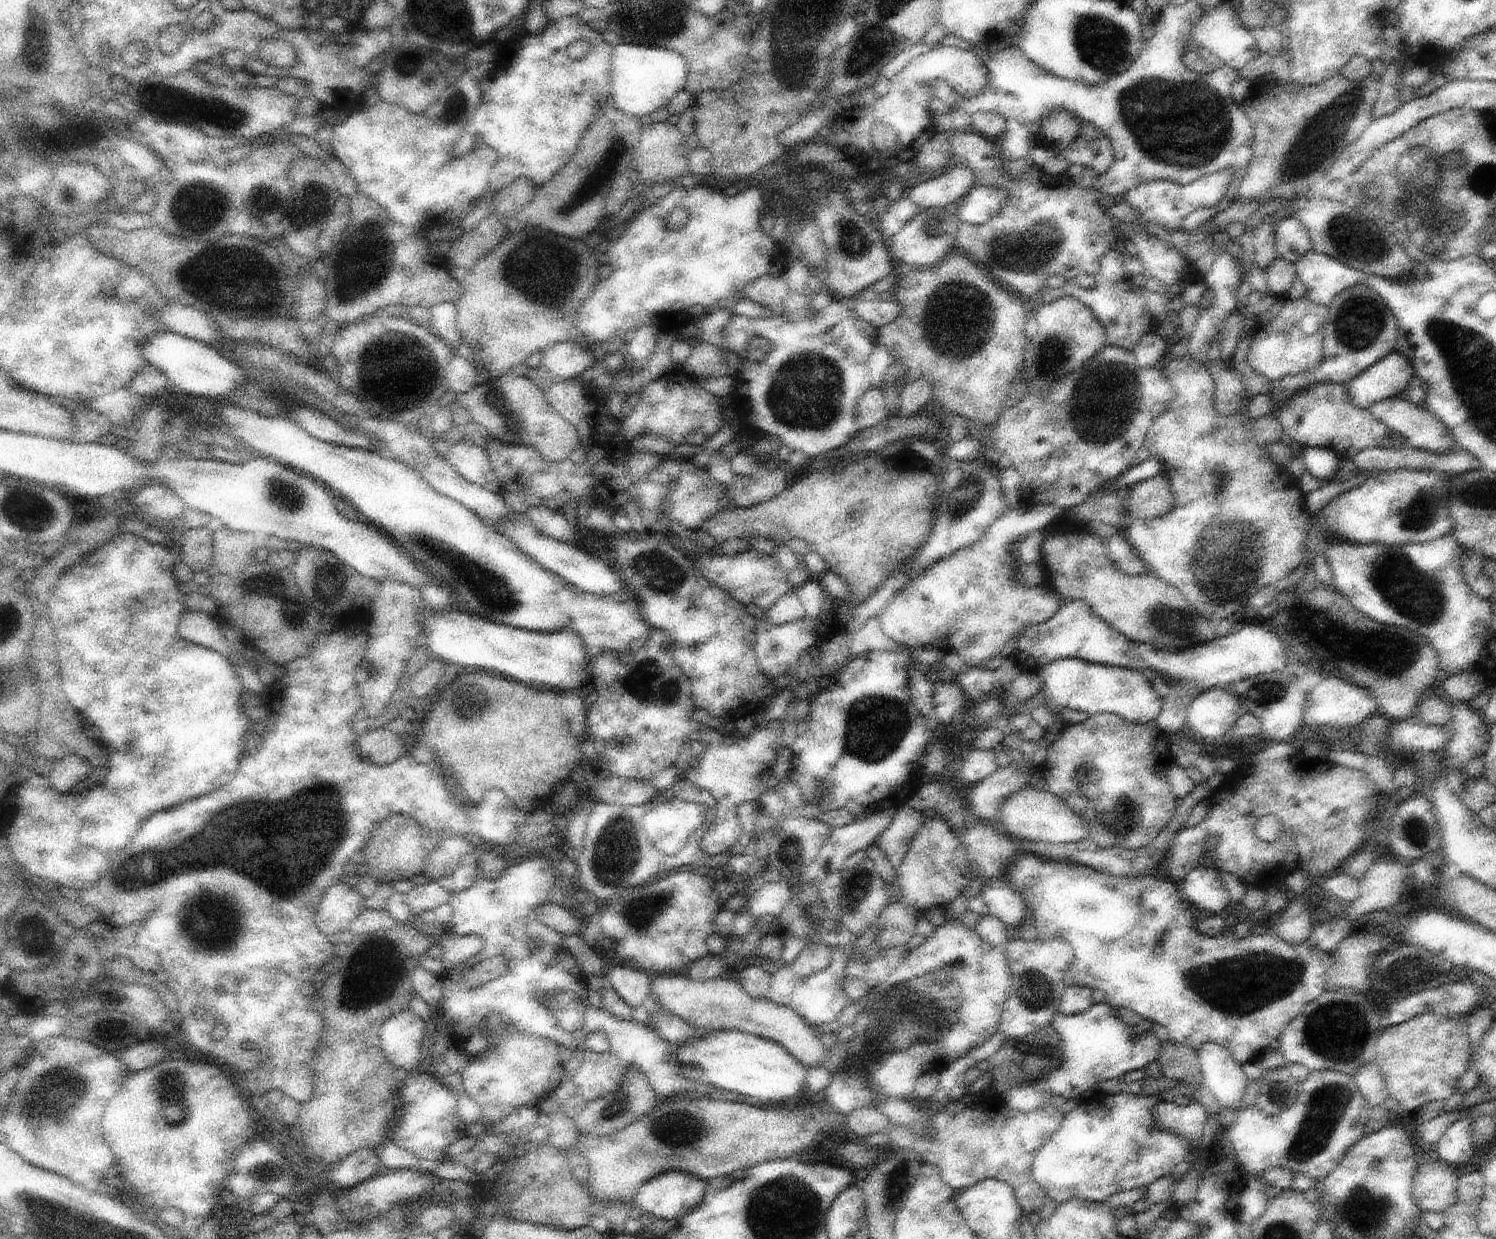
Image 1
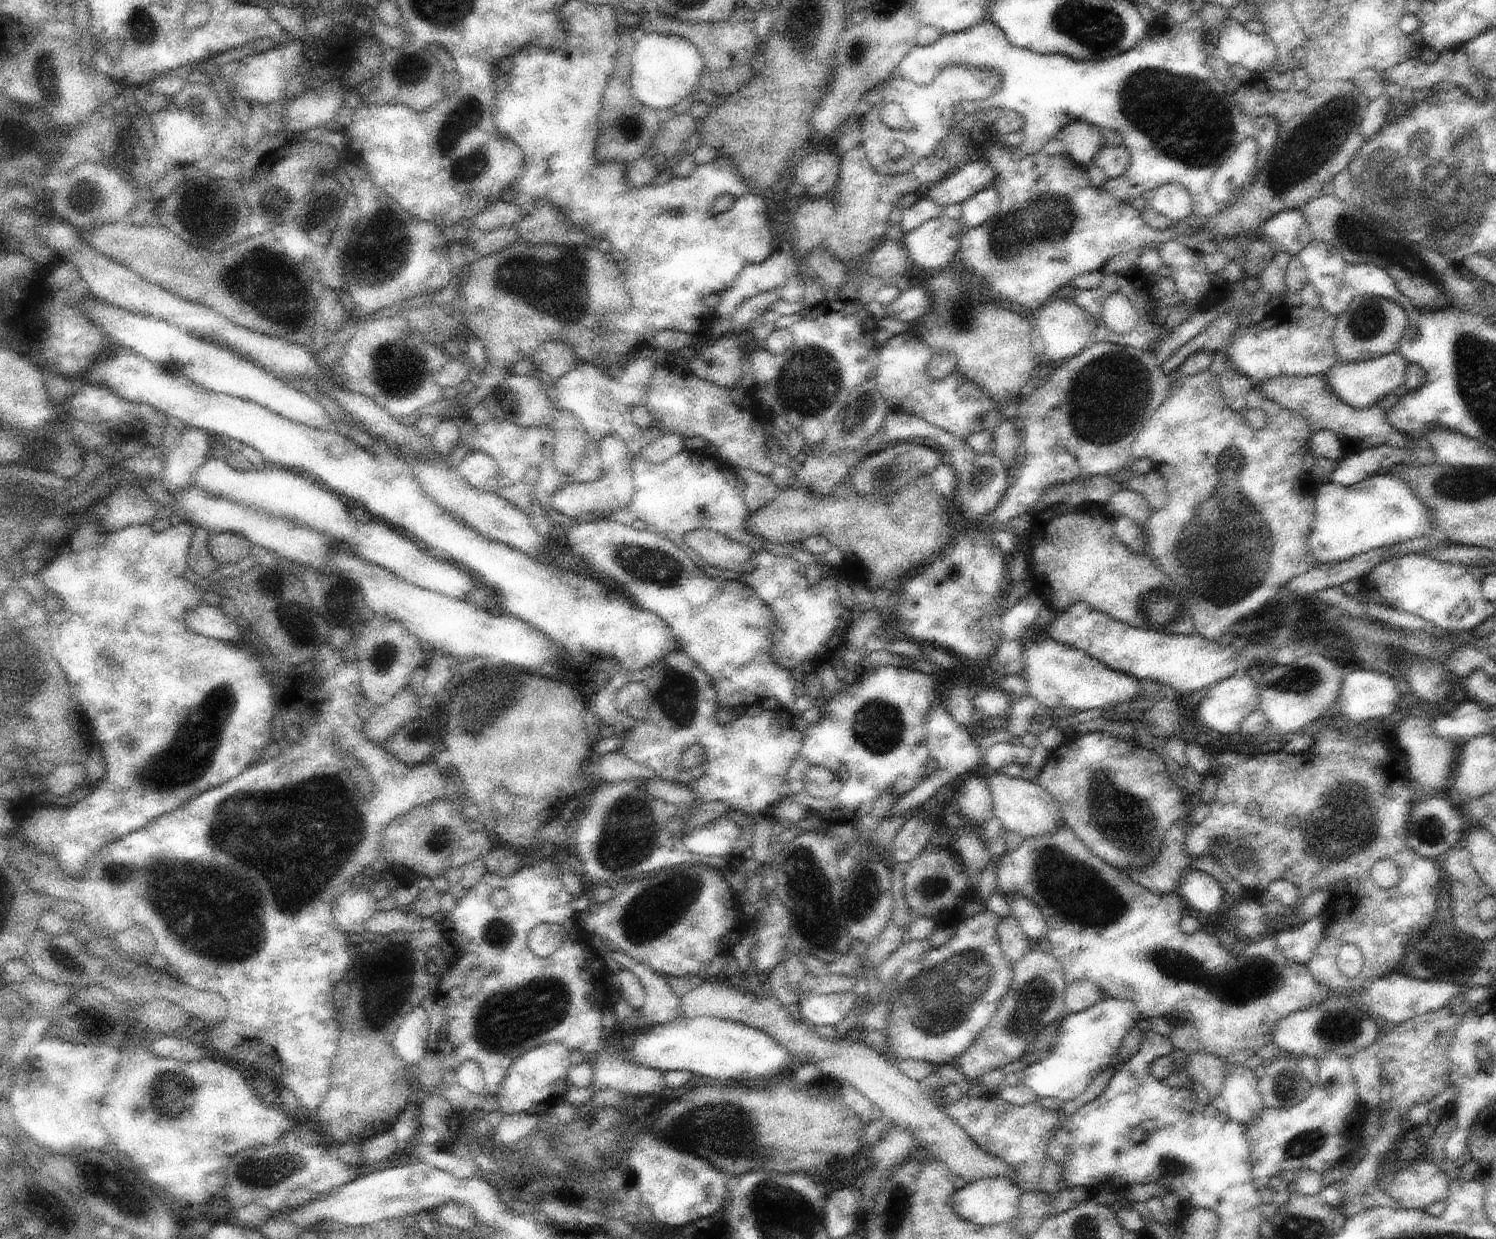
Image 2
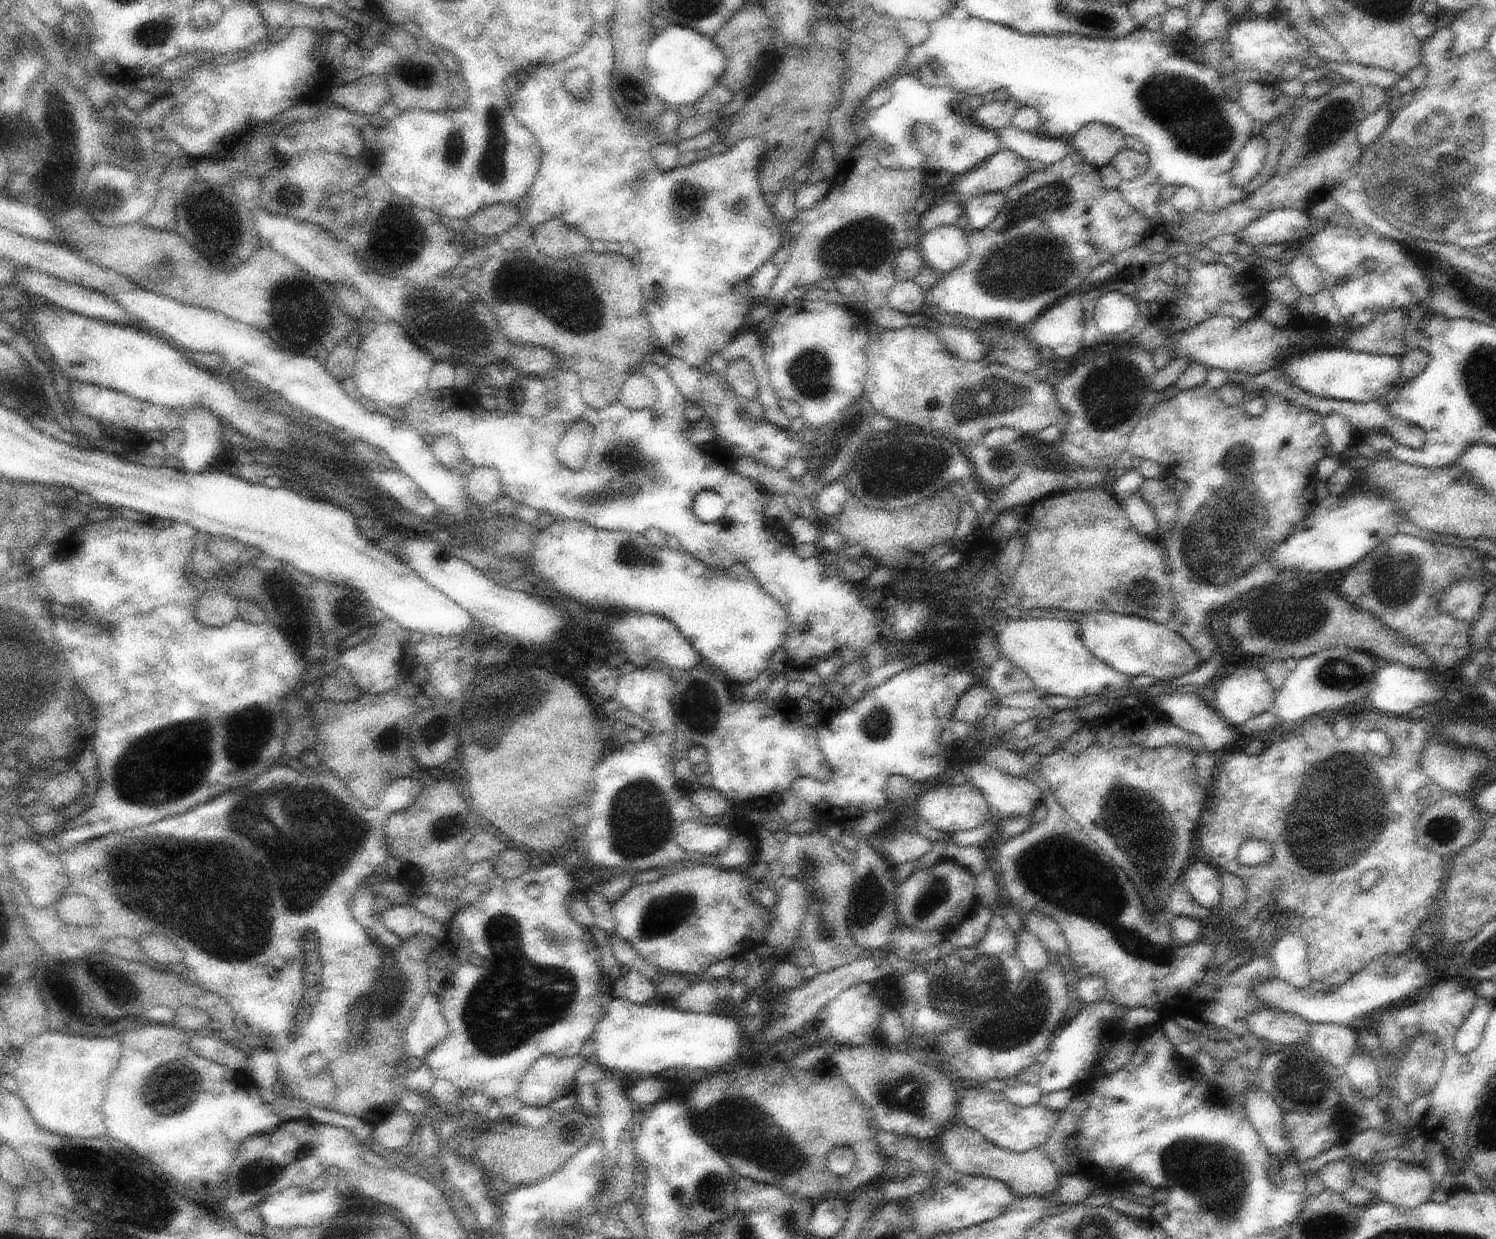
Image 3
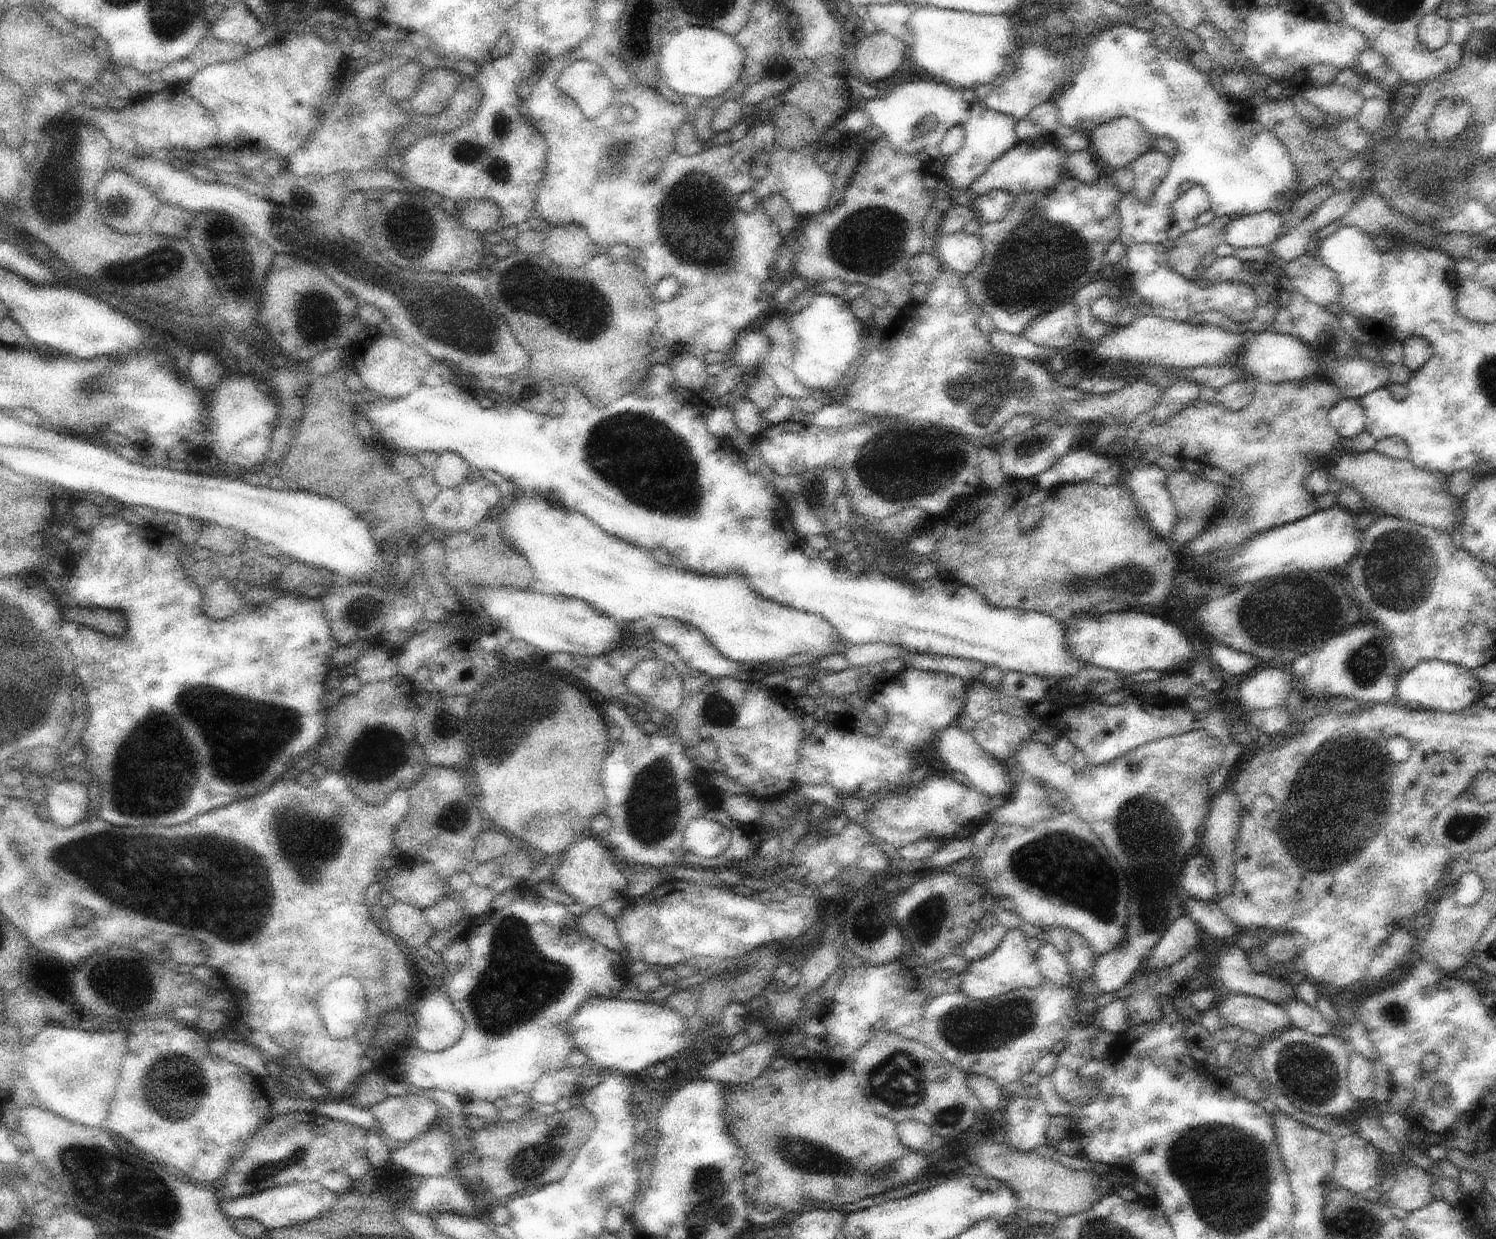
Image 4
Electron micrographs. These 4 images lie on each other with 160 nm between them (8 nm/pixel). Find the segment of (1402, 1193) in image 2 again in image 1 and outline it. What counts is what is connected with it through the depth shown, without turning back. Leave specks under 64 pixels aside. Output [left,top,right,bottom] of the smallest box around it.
[1412,1158,1459,1212]

